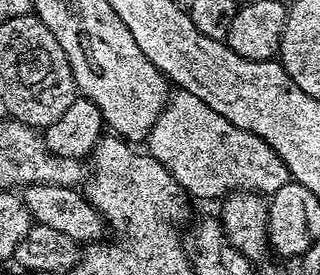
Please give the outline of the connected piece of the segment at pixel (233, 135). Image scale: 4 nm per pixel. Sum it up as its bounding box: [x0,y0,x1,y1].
[146,89,290,201]

